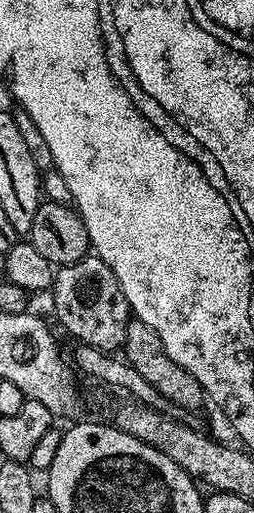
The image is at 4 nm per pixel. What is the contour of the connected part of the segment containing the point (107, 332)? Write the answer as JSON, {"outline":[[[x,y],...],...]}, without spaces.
{"outline":[[[87,253],[84,258],[75,263],[59,266],[54,273],[54,315],[62,322],[62,327],[70,335],[78,338],[83,347],[95,347],[101,351],[117,352],[125,344],[126,330],[132,318],[132,312],[124,293],[120,289],[120,281],[116,281],[116,273],[104,265],[104,261],[93,253]]]}

